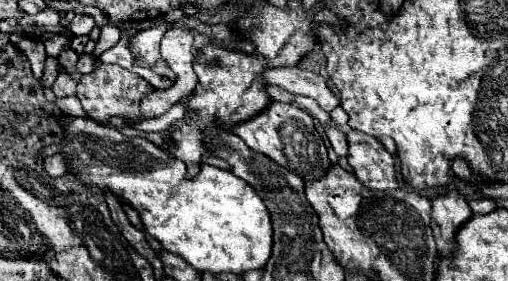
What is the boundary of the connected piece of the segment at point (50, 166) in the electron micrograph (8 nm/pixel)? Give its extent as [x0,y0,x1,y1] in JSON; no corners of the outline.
[44,153,67,177]

